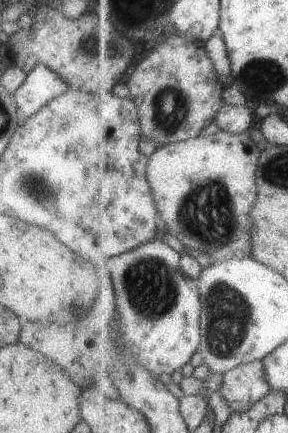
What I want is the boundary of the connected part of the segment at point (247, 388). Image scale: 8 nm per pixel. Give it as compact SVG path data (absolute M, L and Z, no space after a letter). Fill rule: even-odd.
M263 359L241 364L225 372L218 389L230 412L247 411L271 391Z

